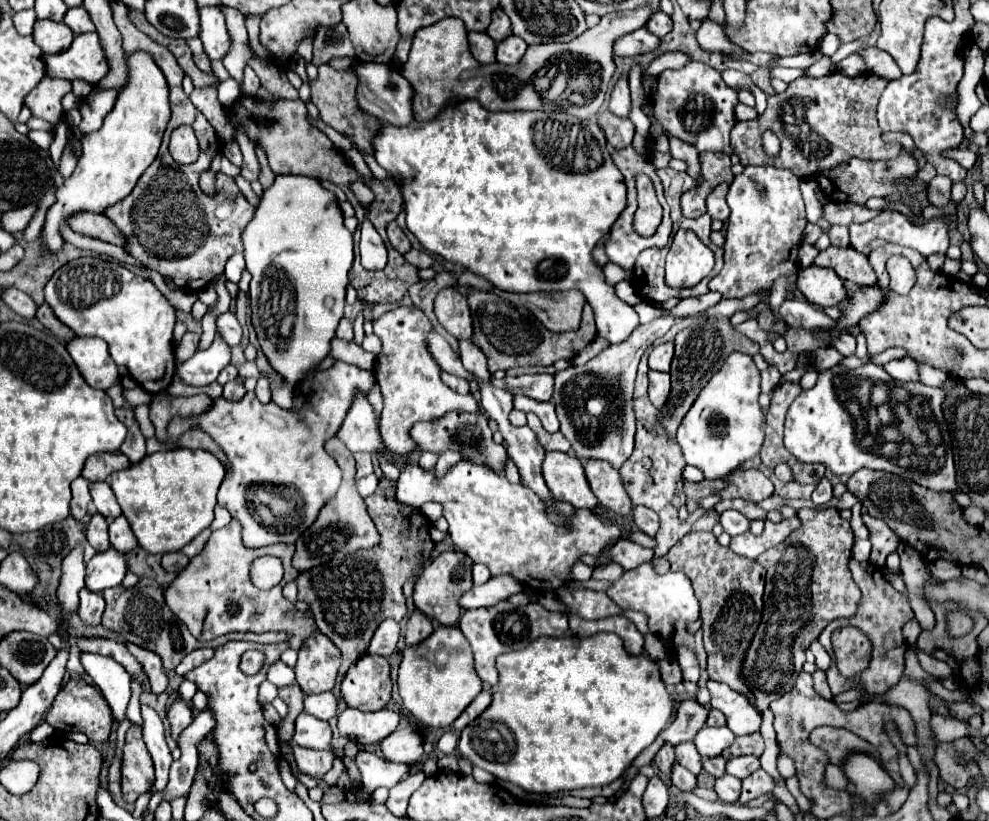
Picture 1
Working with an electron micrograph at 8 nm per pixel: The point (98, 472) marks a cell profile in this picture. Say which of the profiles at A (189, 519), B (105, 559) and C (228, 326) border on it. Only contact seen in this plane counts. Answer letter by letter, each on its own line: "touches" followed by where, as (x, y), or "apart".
A: touches (118, 470)
B: apart
C: apart

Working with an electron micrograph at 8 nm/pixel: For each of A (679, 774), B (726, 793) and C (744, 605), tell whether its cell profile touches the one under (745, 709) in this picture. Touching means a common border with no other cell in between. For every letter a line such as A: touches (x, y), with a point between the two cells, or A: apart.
A: apart
B: apart
C: touches (735, 690)

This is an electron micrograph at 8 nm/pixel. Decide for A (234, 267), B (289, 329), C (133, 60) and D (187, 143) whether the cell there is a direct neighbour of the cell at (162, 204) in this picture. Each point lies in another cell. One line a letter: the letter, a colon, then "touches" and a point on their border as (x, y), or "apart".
A: touches (229, 258)
B: touches (245, 228)
C: touches (144, 171)
D: touches (171, 154)

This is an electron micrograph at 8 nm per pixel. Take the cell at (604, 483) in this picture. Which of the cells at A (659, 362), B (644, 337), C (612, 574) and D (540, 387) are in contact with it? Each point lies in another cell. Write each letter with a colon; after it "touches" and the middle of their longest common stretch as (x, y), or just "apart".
A: apart
B: touches (602, 460)
C: apart
D: apart

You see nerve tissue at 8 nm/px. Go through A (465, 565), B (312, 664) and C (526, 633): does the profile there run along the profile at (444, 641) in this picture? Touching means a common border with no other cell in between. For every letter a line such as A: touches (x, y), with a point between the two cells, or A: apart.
A: touches (446, 624)
B: apart
C: touches (471, 651)

